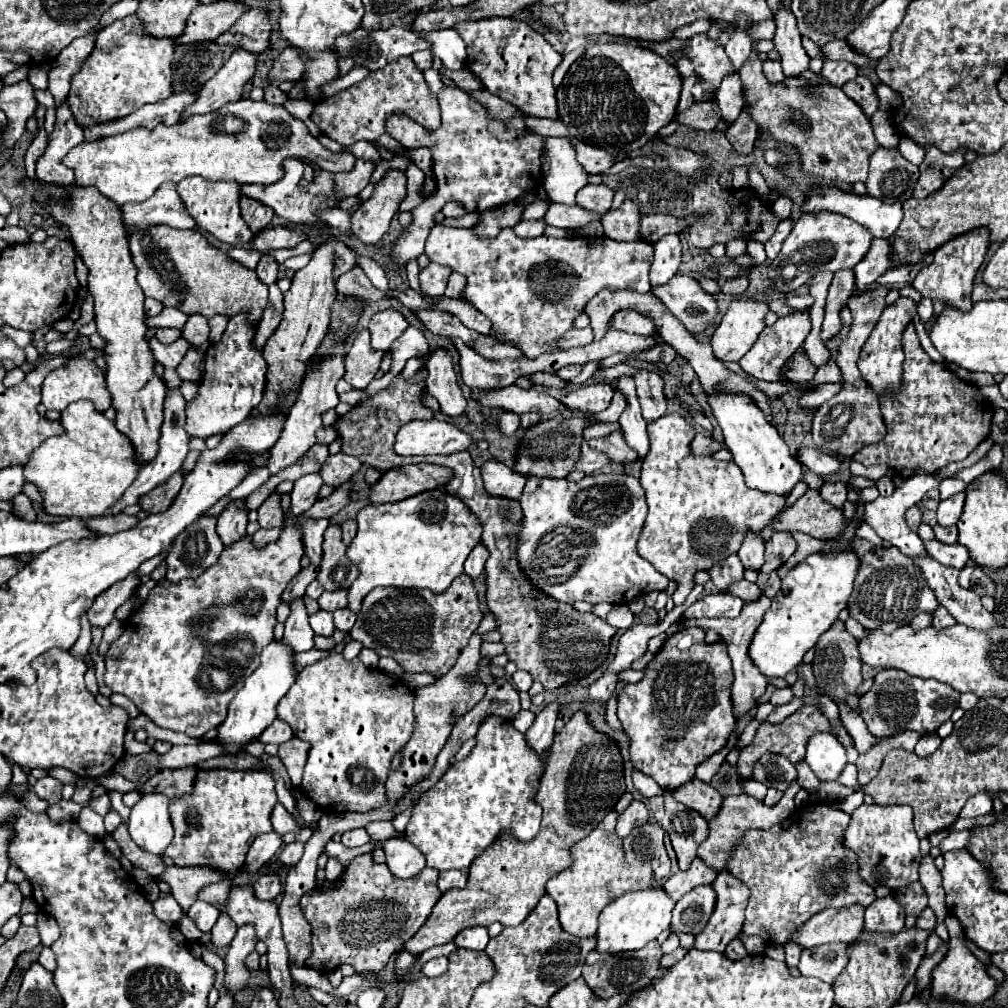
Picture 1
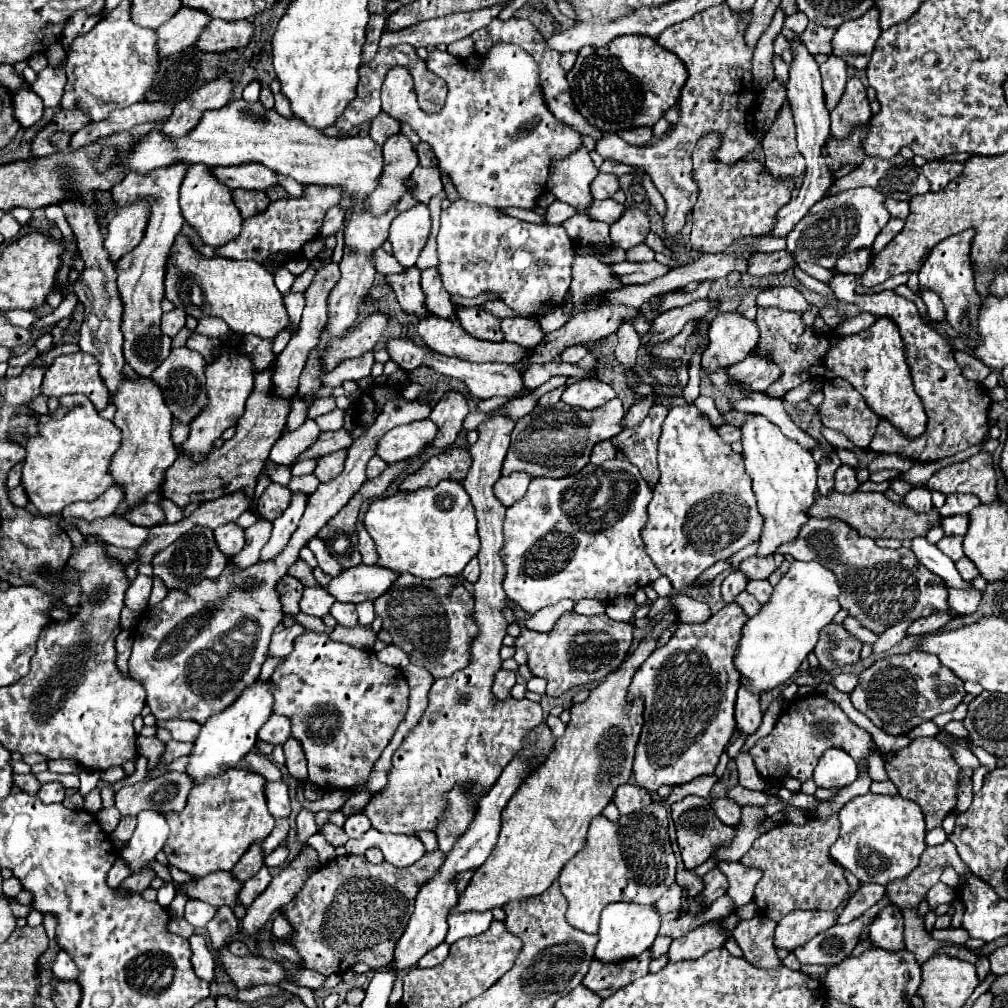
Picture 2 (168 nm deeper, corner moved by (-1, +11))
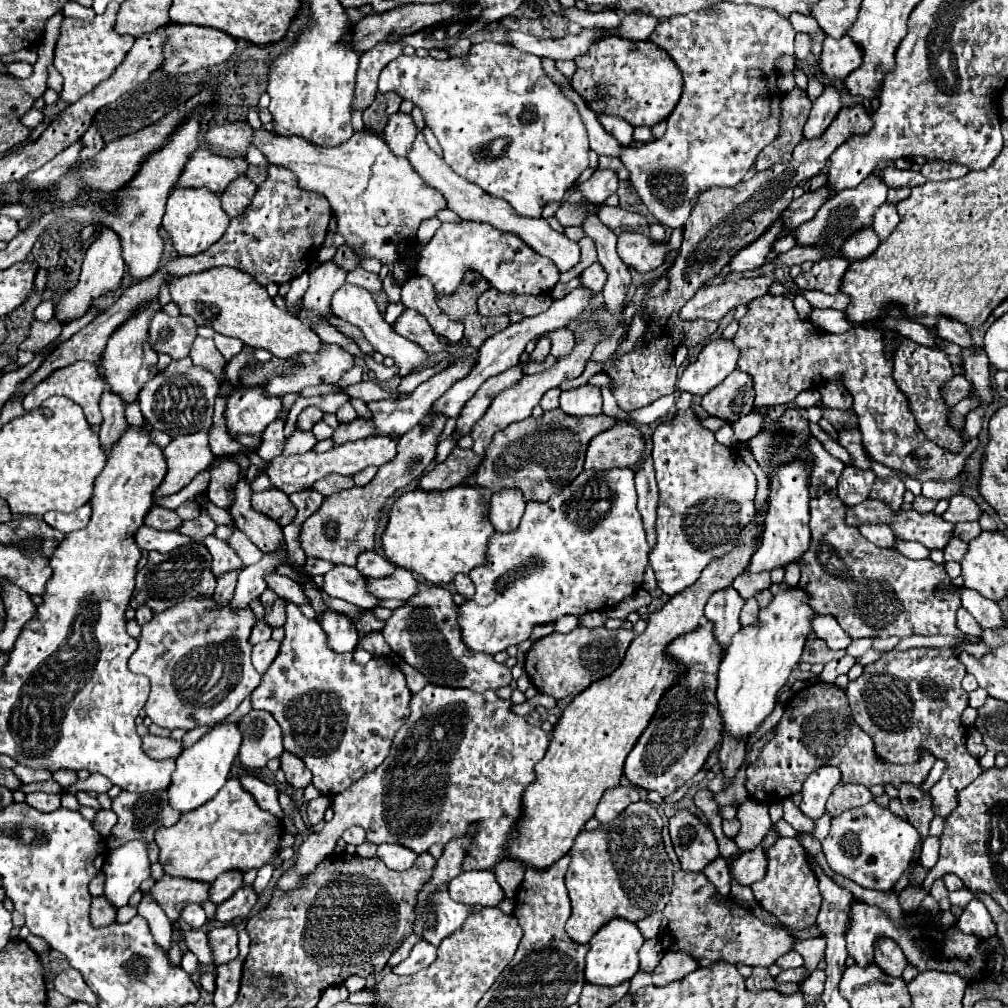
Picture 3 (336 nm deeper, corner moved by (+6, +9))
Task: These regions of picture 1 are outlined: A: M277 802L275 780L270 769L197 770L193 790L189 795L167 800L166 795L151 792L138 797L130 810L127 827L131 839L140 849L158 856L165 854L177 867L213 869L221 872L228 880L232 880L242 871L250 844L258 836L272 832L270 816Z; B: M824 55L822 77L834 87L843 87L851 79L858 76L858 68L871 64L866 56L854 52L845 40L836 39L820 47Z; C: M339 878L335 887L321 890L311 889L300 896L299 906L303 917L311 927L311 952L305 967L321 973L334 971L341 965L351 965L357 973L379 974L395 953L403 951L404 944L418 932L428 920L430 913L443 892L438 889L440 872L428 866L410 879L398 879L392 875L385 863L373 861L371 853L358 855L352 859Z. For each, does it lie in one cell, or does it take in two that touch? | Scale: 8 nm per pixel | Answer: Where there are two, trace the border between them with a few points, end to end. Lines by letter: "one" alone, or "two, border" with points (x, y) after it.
A: two, border (169, 800), (168, 814), (173, 834), (171, 841), (165, 848), (165, 853)
B: two, border (825, 60), (844, 59), (852, 62), (857, 68)
C: one

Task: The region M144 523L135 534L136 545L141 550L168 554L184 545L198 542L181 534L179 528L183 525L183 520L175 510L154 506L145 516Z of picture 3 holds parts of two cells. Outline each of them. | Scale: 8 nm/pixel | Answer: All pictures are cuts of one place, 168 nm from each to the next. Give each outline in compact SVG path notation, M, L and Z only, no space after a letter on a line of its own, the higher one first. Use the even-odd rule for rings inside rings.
M154 506L145 516L144 523L156 530L179 531L180 526L183 525L183 520L176 514L175 510Z
M142 526L135 534L136 545L141 550L155 551L161 554L172 553L184 545L197 543L196 539L181 534L180 531L162 531L149 526Z

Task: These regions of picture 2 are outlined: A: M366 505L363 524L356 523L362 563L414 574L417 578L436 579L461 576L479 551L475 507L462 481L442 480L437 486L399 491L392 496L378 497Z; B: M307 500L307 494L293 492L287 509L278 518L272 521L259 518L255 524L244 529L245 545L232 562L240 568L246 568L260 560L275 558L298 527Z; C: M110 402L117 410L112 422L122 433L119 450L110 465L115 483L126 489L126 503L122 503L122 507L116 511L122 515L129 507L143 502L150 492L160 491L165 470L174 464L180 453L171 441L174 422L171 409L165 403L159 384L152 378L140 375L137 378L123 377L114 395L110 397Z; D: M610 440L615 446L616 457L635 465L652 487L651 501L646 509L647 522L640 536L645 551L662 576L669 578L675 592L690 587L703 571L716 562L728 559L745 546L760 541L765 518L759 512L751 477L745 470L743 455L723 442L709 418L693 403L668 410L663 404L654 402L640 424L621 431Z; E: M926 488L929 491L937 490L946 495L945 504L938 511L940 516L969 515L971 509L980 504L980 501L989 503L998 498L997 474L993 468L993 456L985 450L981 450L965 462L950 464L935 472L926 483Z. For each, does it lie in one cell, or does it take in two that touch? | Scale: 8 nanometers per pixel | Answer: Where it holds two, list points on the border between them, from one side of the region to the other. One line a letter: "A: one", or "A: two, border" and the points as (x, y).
A: two, border (363, 523), (375, 548), (376, 564)
B: two, border (272, 521), (270, 538), (259, 552), (260, 559)
C: one
D: two, border (669, 410), (661, 424), (655, 448), (655, 459), (659, 476), (653, 487)
E: two, border (946, 495), (953, 492), (971, 492), (980, 500)

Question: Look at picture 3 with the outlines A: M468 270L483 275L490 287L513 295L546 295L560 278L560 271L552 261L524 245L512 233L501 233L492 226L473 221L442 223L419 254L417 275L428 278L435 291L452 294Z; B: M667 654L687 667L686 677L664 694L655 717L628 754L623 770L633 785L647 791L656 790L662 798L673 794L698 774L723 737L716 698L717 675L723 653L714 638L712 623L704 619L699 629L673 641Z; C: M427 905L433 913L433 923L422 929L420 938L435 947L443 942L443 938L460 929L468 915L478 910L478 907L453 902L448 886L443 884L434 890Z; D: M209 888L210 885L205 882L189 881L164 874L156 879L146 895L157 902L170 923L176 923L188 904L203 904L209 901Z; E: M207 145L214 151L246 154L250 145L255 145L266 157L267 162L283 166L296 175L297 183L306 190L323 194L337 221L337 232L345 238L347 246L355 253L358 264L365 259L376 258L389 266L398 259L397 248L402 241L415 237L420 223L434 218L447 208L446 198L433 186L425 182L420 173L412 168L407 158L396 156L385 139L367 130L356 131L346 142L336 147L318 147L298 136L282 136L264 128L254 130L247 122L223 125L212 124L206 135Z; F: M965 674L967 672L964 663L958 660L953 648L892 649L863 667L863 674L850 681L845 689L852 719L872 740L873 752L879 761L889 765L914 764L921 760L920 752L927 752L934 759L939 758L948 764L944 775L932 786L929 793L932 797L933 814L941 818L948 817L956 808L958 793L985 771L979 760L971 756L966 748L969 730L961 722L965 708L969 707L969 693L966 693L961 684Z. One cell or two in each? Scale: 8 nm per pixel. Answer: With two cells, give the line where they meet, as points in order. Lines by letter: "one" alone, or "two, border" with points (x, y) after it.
A: one
B: one
C: one
D: one
E: one
F: one

